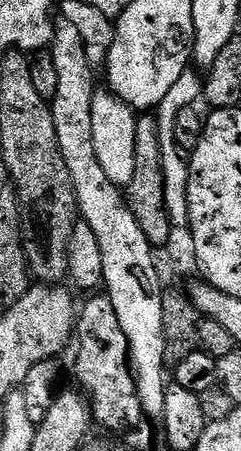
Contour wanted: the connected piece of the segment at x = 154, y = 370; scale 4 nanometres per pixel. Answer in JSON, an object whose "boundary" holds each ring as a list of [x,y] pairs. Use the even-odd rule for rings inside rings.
{"boundary":[[[58,19],[53,25],[53,43],[51,45],[53,53],[53,61],[55,62],[55,74],[59,74],[59,90],[55,90],[55,98],[51,102],[53,110],[53,117],[55,118],[55,134],[59,134],[59,150],[63,154],[63,158],[67,162],[67,170],[71,173],[71,182],[75,186],[75,198],[77,199],[77,211],[80,219],[87,226],[91,226],[91,231],[95,233],[95,239],[99,242],[99,250],[103,253],[103,278],[105,279],[103,285],[104,295],[108,296],[111,306],[115,306],[115,315],[119,318],[119,326],[123,326],[123,334],[127,334],[127,342],[129,343],[129,369],[133,372],[135,378],[135,386],[139,394],[139,402],[143,406],[146,417],[157,418],[164,417],[164,398],[167,391],[167,367],[164,362],[164,328],[163,328],[163,296],[164,291],[159,284],[158,275],[155,272],[155,264],[152,261],[152,254],[154,247],[147,242],[147,234],[143,234],[143,230],[139,230],[139,222],[135,222],[135,214],[131,214],[129,203],[125,200],[125,193],[122,189],[115,186],[115,182],[111,182],[111,178],[107,178],[107,173],[103,171],[103,165],[100,164],[99,158],[95,158],[95,141],[91,139],[91,102],[93,101],[93,94],[95,85],[93,85],[93,76],[95,76],[95,69],[87,62],[87,50],[83,46],[83,37],[80,36],[79,30],[72,22],[67,22],[63,19]]]}

